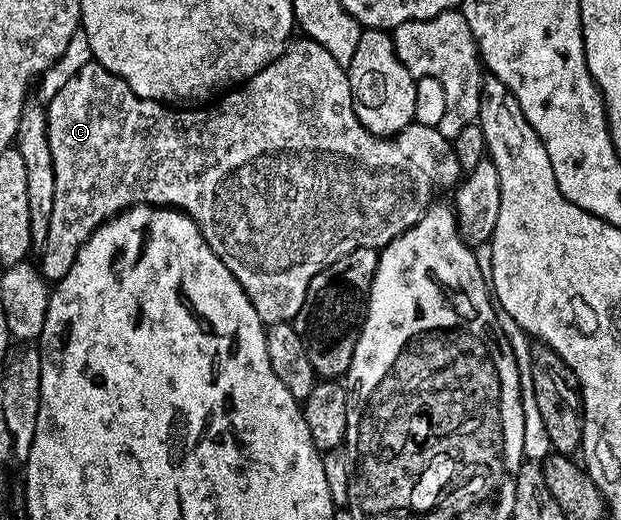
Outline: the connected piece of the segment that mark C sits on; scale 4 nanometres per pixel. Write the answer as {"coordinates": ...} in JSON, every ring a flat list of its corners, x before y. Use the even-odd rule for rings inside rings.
{"coordinates":[[310,39,292,40,291,44,287,46,287,50,281,55,281,59,277,59,269,67,265,67,265,71,261,71,255,76,252,81,248,81,245,85,232,88,226,95,220,96,219,102,216,105,208,104,206,107,168,107,166,104,158,101,146,101,136,95,129,87,129,83,125,83,117,75,111,73,104,65,98,63,90,63,83,70,80,71,76,77,71,77,59,89,59,94,51,101,51,106,46,106,45,112,47,115,47,134,49,135,49,143,53,151,53,163,55,164,55,178,57,179,57,191,55,197,113,197,113,207,125,207,127,210,134,209,136,205,149,205,152,207,162,207,164,209,178,209,179,212,187,214,192,217,197,224,199,230,203,232,203,237,209,243,209,247,217,254,226,265,229,266,232,273,239,278,243,283,243,288,247,290,247,294,251,296,251,302,255,304,255,309,263,309,263,314,260,315,262,320,267,317,264,326,270,327,272,325,285,325,294,322,295,316,299,312,304,312,305,306,309,301,309,294,312,292,315,281,321,274,323,274,330,265,337,263,341,259,345,259,349,255,353,255,353,251,358,249,377,249,384,250,387,246,392,245,395,240,401,235,405,235,413,227,417,227,417,223,421,223,421,219,427,214,428,209,436,204,437,197,435,192,438,189,451,189,454,190,460,184,461,178,464,176,465,168,459,162,459,157,455,154,456,146,452,142,446,141,442,132,438,128,430,129,427,125,416,123,411,125,404,133,400,133,397,137,375,137,370,133,365,126,357,119,355,114,355,104,353,103,353,91,351,90,351,79,348,70,341,63,337,63,337,59,333,59,333,55,329,55,329,51,325,51,325,47,321,47,321,43,312,41],[263,165,263,197,259,197,259,167]]}

